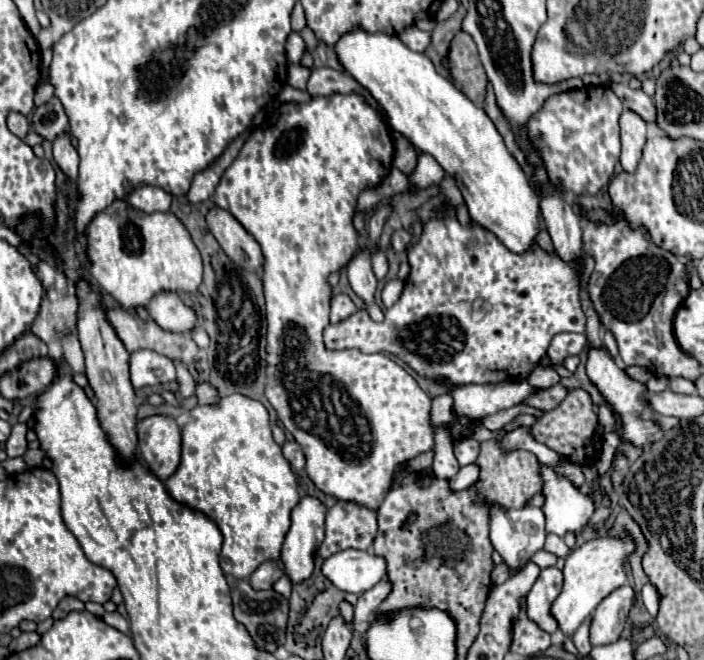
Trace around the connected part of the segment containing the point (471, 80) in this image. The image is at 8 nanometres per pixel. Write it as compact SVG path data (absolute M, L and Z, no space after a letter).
M459 32L453 38L449 56L445 60L445 66L449 68L451 76L461 84L463 94L467 98L471 98L473 102L481 104L483 94L485 94L487 76L485 76L485 70L483 70L483 66L479 62L475 42L471 40L469 34Z

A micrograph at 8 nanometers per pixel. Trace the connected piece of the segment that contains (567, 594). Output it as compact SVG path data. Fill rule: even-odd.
M595 538L585 542L581 548L573 550L565 558L563 568L563 588L561 594L551 604L551 616L557 620L559 630L565 636L573 636L573 632L591 616L591 612L599 606L599 602L609 596L613 590L627 584L627 574L623 570L623 560L635 550L631 540L623 538Z

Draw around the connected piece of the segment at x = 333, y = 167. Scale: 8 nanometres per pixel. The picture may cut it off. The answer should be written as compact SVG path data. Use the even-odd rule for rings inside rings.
M349 92L349 94L329 94L329 96L315 96L305 104L283 104L277 112L267 116L261 126L253 130L249 140L243 144L241 152L233 160L233 164L225 170L213 200L219 208L229 210L241 226L259 242L263 256L265 256L265 270L263 270L263 290L265 290L265 300L267 300L267 386L265 386L265 396L269 404L275 408L279 420L283 426L293 434L293 438L301 444L307 466L305 472L311 478L311 482L325 494L333 496L335 500L349 500L357 502L369 510L377 510L381 506L381 500L387 496L393 480L393 472L397 466L409 462L411 458L417 458L423 452L429 452L435 448L435 428L431 424L431 400L429 396L419 388L419 384L409 376L399 364L395 364L389 356L385 354L363 354L359 350L325 350L321 332L329 324L329 302L331 302L331 288L327 284L327 277L340 271L341 268L349 264L353 258L353 252L357 250L359 238L353 226L353 214L357 206L357 198L363 190L379 186L389 170L393 168L393 154L395 154L395 144L393 144L393 130L385 122L385 118L363 98L363 94Z

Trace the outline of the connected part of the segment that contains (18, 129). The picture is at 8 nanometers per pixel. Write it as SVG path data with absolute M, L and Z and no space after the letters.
M9 112L9 116L7 116L7 128L9 128L15 136L25 138L25 134L27 134L27 130L29 130L29 122L27 122L27 118L25 118L23 114L19 114L19 112Z

